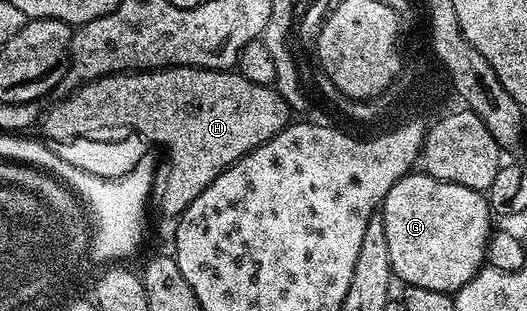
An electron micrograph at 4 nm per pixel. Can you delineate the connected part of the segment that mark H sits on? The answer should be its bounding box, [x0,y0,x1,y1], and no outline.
[39,66,291,220]

